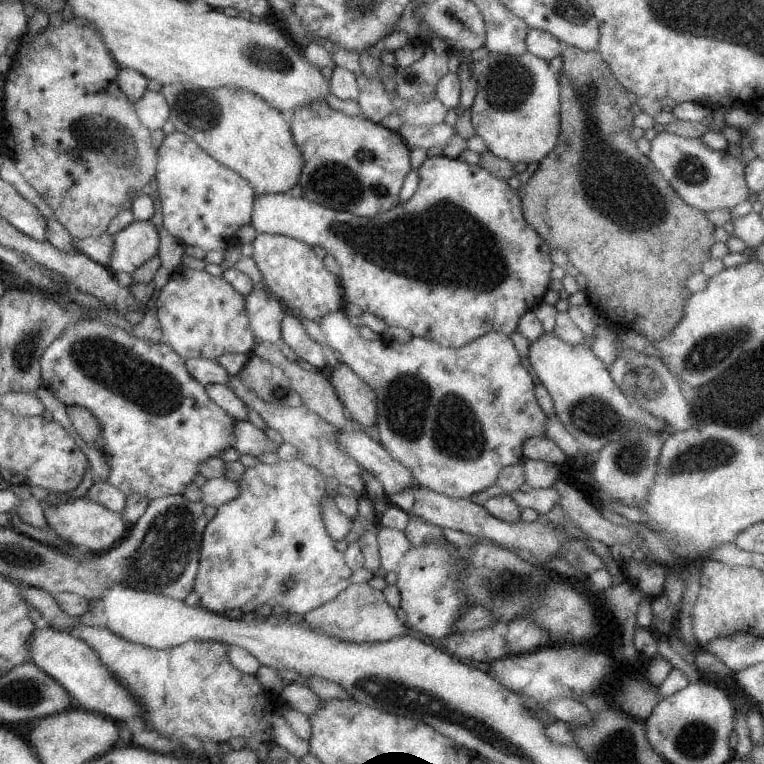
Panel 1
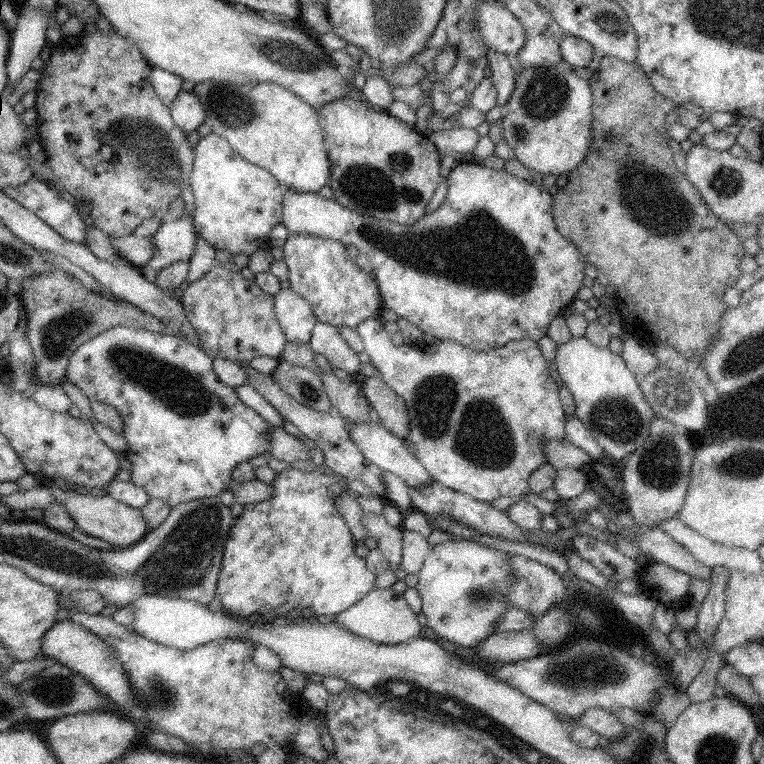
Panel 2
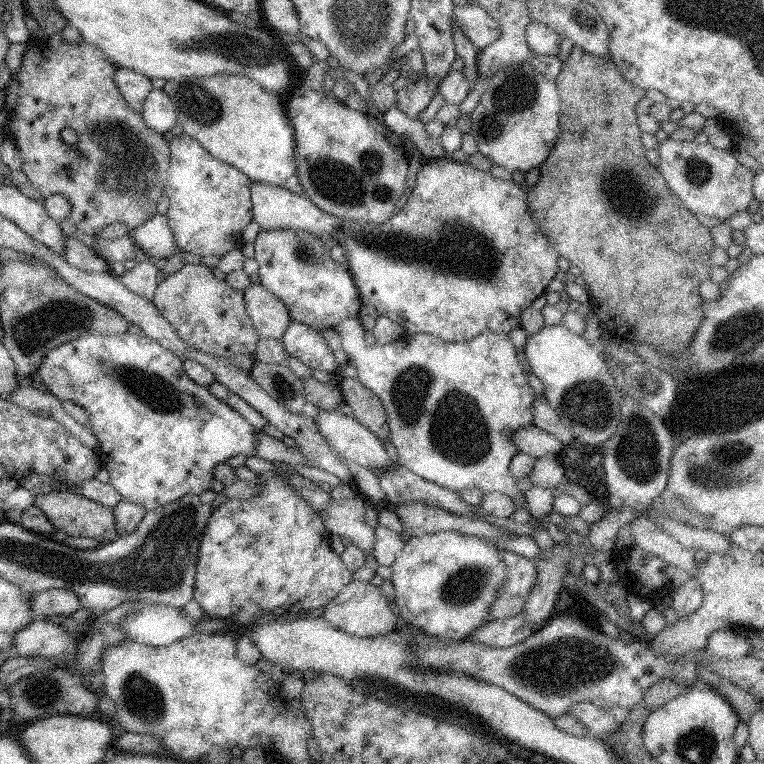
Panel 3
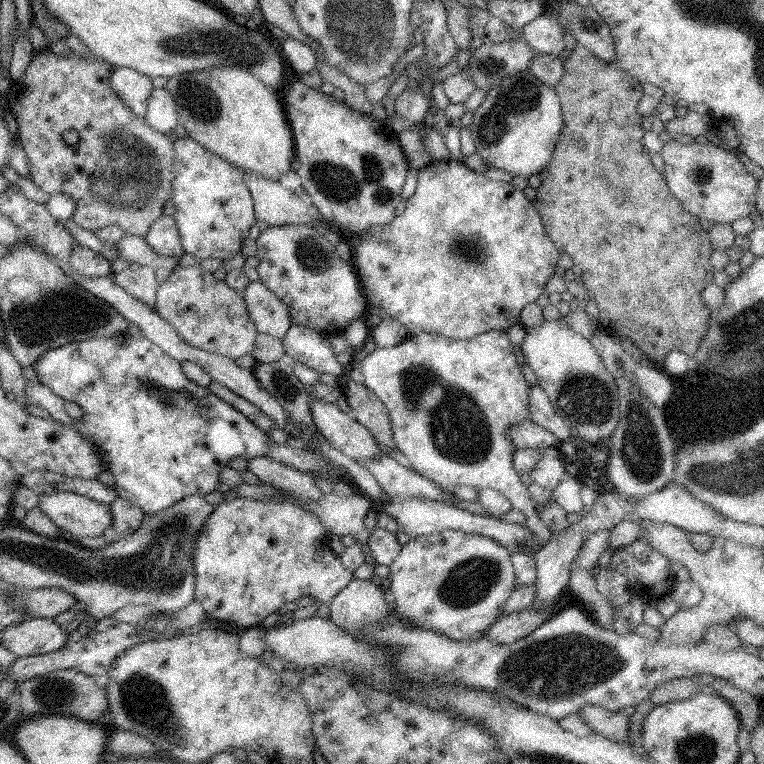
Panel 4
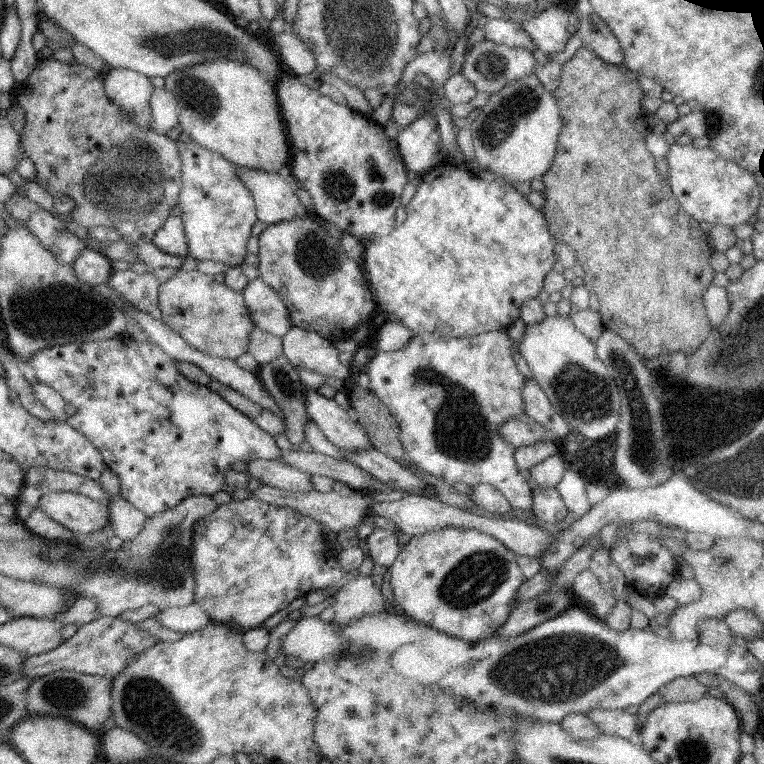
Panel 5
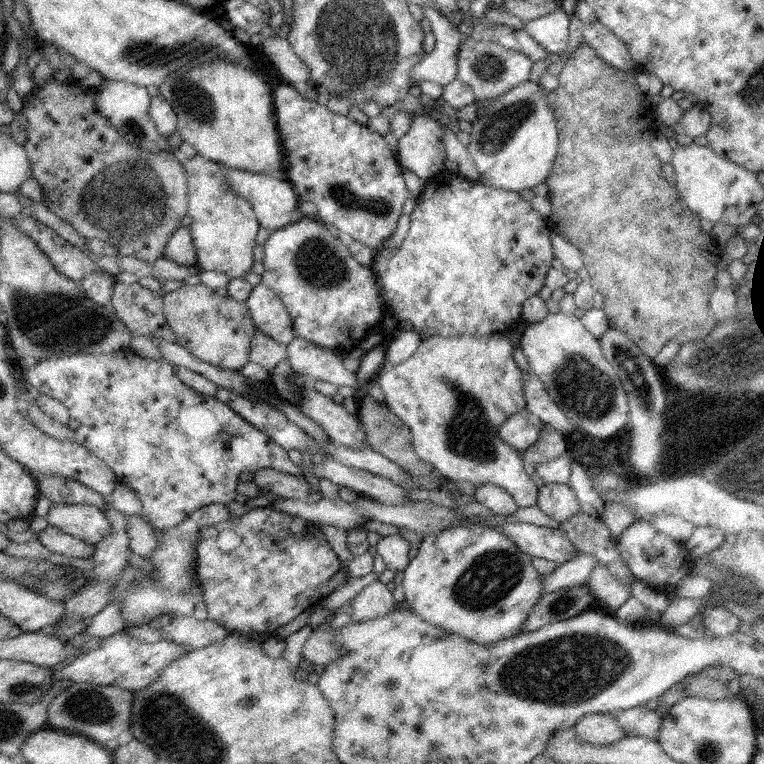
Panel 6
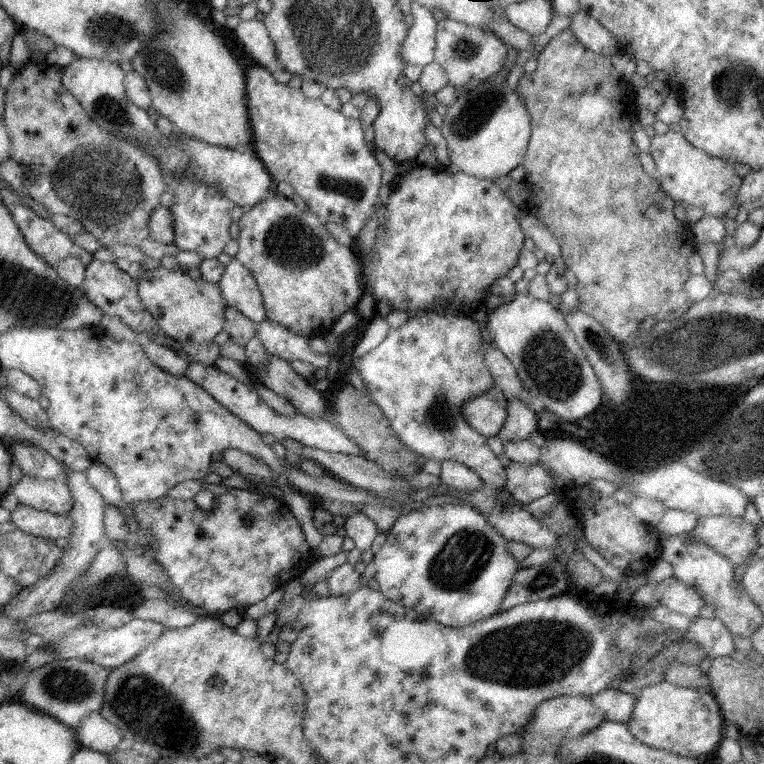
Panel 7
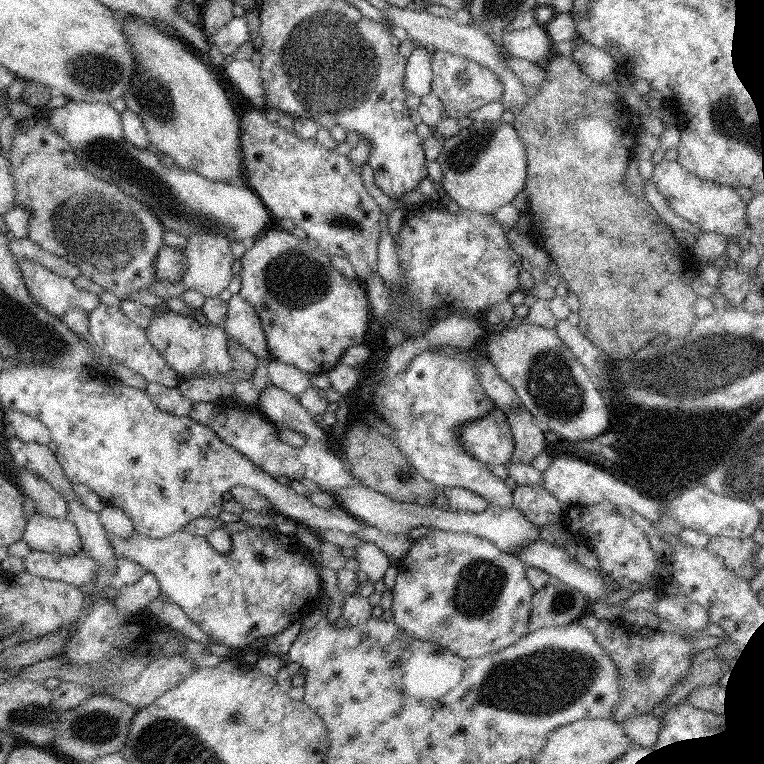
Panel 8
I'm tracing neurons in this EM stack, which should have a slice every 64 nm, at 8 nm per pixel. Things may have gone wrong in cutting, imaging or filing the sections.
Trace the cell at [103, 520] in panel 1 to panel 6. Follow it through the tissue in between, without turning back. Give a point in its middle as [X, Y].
[82, 521]

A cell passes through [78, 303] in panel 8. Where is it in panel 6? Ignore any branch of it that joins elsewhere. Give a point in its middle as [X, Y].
[71, 261]

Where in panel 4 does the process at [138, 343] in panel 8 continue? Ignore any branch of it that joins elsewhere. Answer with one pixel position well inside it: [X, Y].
[143, 285]

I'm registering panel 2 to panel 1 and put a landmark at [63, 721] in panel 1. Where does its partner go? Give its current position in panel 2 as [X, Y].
[84, 720]

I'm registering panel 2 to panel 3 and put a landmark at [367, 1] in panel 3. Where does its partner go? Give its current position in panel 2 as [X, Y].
[401, 6]

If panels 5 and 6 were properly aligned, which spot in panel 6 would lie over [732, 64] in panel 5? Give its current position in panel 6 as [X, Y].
[729, 60]

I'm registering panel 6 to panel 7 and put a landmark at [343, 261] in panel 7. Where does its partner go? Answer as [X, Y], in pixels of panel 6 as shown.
[371, 280]

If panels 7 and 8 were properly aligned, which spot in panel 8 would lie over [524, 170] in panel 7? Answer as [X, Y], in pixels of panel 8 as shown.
[523, 198]

